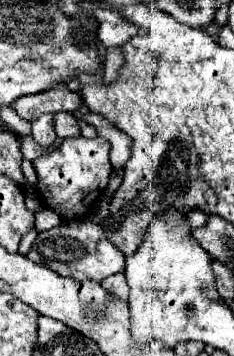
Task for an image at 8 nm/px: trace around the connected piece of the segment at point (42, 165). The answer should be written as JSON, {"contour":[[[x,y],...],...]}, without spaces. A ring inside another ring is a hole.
{"contour":[[[56,113],[54,115],[56,121],[56,135],[64,137],[64,143],[58,145],[52,153],[42,155],[38,159],[34,159],[34,169],[38,173],[38,191],[40,191],[40,199],[46,207],[54,209],[64,221],[72,221],[72,219],[80,219],[86,217],[98,197],[104,193],[110,173],[112,173],[112,165],[110,165],[110,143],[102,137],[94,137],[94,139],[86,139],[80,135],[80,127],[78,121],[72,113]]]}

